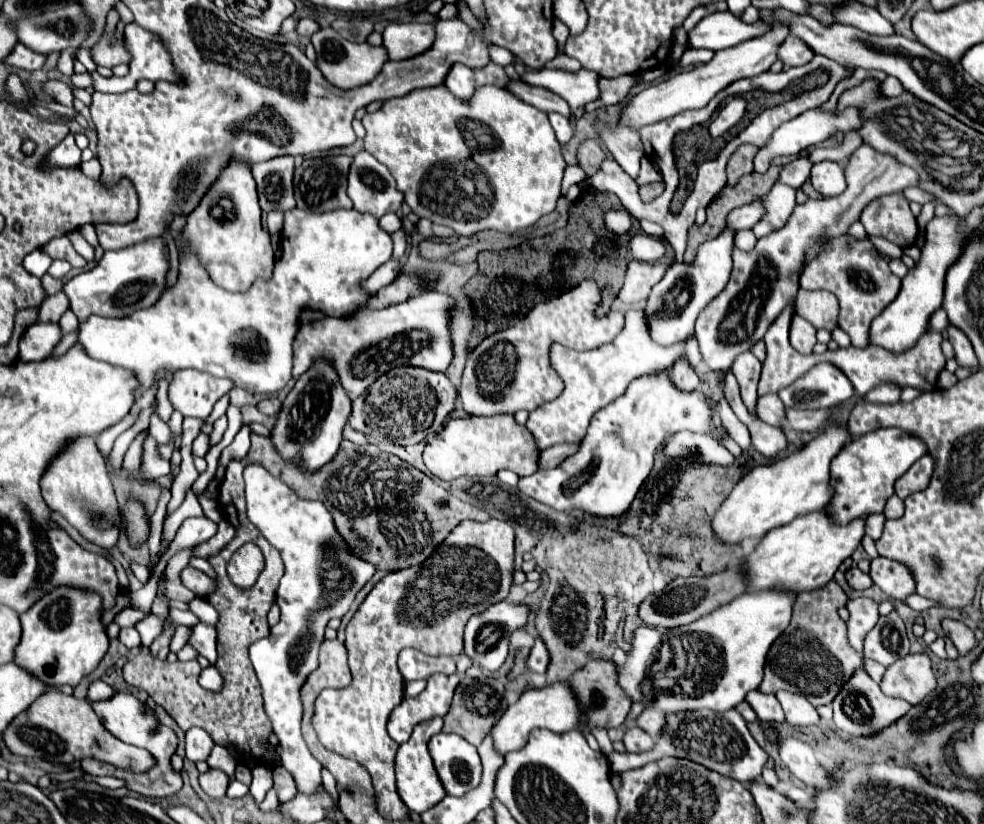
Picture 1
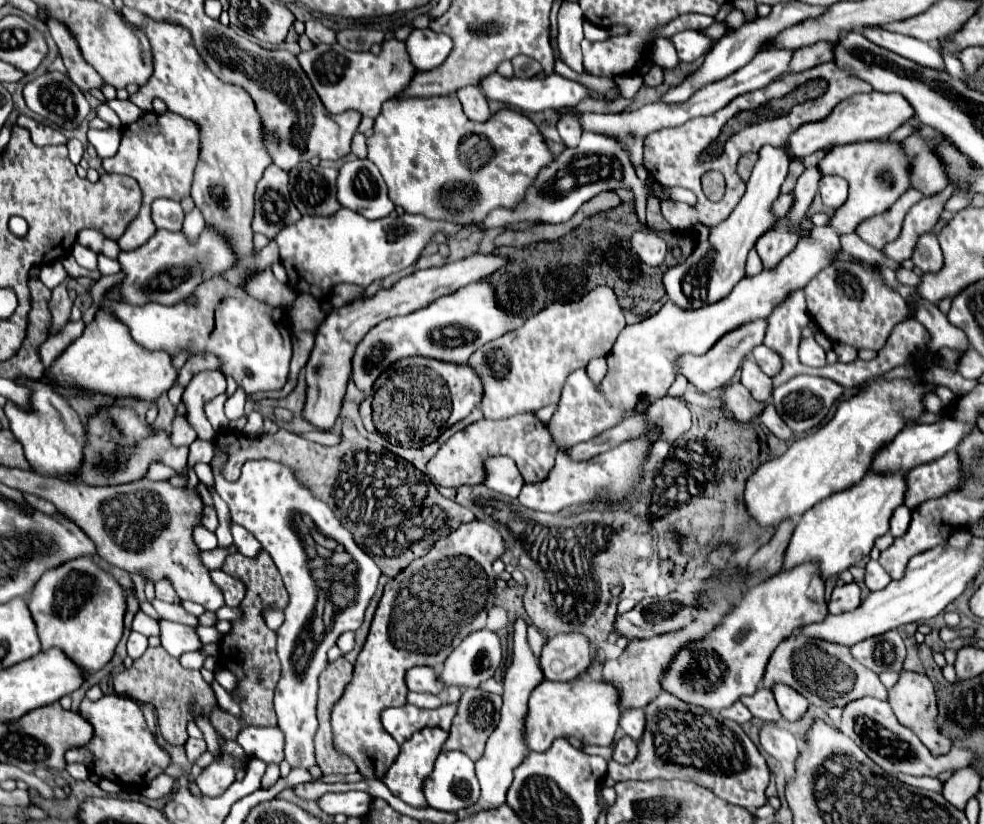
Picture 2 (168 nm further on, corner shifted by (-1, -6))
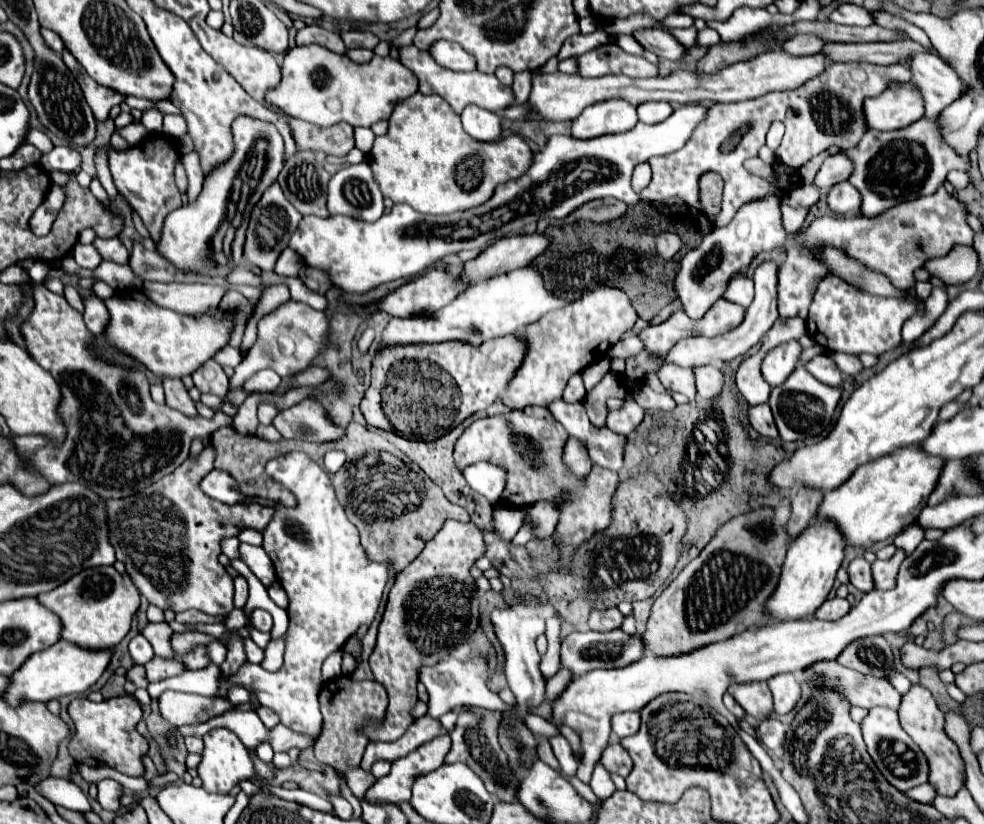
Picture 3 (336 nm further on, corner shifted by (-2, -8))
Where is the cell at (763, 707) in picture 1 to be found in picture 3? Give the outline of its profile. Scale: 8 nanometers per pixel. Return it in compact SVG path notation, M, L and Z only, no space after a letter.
M747 682L729 686L729 694L743 706L749 716L767 718L773 714L773 696L767 682Z

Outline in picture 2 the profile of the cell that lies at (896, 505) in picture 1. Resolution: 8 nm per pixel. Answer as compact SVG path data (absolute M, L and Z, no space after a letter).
M900 506L900 508L894 512L892 520L890 520L890 532L892 532L894 536L902 536L902 534L908 530L910 520L912 520L912 512L910 512L906 506Z

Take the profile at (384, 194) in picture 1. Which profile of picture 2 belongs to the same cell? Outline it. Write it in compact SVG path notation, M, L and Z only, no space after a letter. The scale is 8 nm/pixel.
M350 160L342 164L336 178L336 198L344 208L368 220L384 218L394 210L386 184L370 160Z

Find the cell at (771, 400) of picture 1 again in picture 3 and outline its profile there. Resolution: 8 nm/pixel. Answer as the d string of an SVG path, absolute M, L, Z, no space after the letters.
M715 364L699 366L695 368L695 382L697 382L697 394L707 400L715 402L723 390L723 372Z

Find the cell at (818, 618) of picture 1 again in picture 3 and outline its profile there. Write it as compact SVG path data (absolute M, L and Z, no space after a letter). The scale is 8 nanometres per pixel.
M827 660L827 662L817 662L813 666L809 666L807 670L803 670L805 682L813 688L813 690L839 690L839 694L843 694L843 698L847 698L847 702L851 702L851 706L861 706L861 708L875 708L875 706L887 706L887 708L899 708L901 696L899 692L883 678L875 678L871 674L859 674L857 670L847 670L845 666L839 666L839 662L835 660Z

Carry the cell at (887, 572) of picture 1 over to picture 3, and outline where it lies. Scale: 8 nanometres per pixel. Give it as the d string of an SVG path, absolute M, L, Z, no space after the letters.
M855 558L849 564L849 580L855 588L859 588L861 592L871 592L875 590L875 582L873 582L873 574L871 574L871 564L865 558Z

